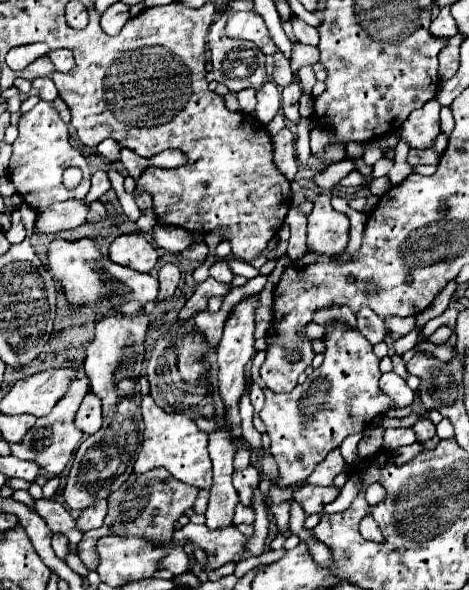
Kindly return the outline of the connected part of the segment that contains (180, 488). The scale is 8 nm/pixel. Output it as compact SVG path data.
M152 468L146 474L132 474L110 498L108 498L108 514L104 520L116 536L140 536L148 542L156 542L156 548L166 556L158 562L160 570L168 570L172 574L184 574L190 568L190 556L176 544L172 544L172 536L176 532L176 520L194 506L198 490L190 484L178 482L166 468Z

